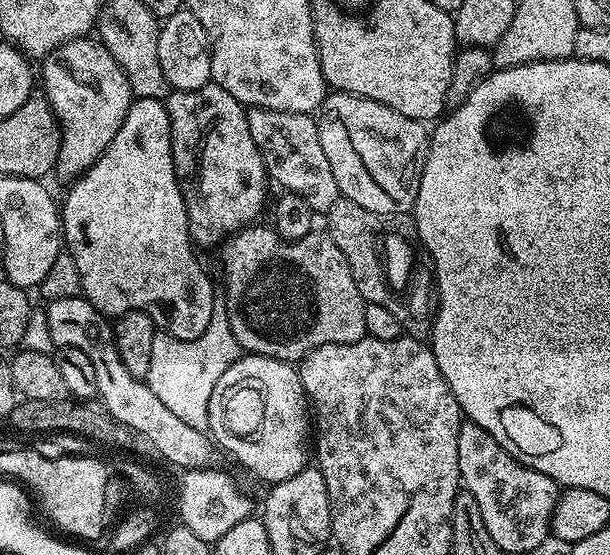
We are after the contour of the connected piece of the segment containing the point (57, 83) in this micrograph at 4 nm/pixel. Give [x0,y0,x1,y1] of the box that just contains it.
[40,36,132,179]

